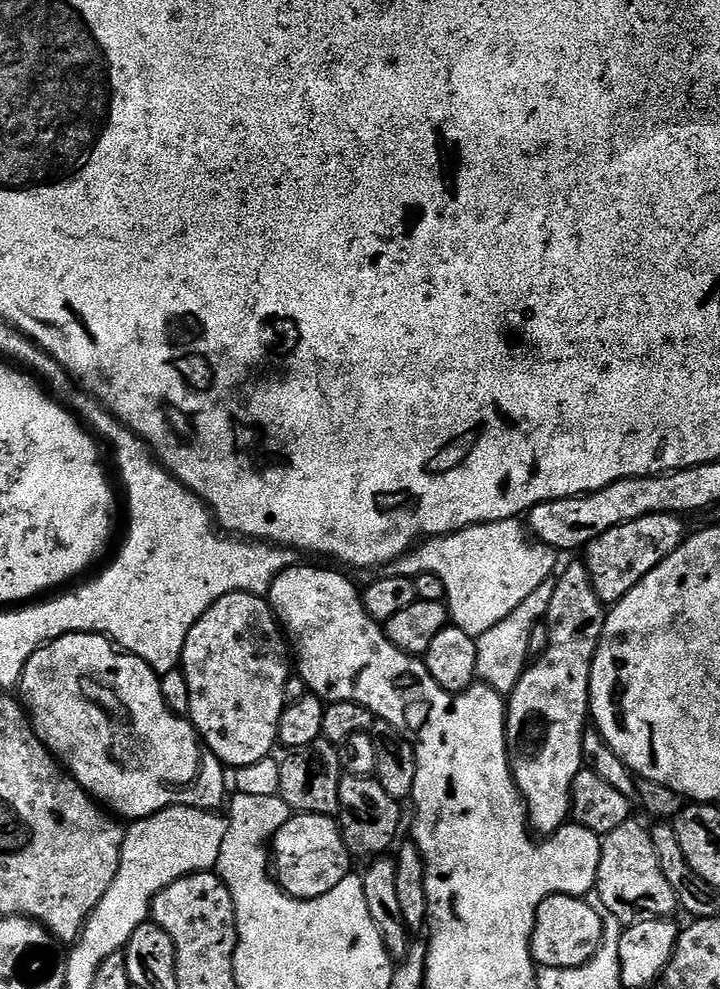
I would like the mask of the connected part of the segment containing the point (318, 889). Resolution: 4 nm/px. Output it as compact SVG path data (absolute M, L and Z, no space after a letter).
M294 814L276 832L274 876L285 892L299 900L318 898L353 871L354 857L349 852L340 825L331 816Z

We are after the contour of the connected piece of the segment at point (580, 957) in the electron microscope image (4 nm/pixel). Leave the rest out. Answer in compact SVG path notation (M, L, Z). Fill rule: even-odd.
M551 896L538 906L532 931L532 959L541 969L581 968L604 941L604 916L579 896Z

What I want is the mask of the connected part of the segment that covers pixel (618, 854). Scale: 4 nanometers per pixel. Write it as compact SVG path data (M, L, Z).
M630 818L622 822L618 830L610 830L610 834L601 839L594 892L604 903L603 911L618 917L621 922L677 915L674 886L666 882L666 874L662 874L662 866L658 866L658 854L654 854L654 842L647 823L639 824L636 818Z

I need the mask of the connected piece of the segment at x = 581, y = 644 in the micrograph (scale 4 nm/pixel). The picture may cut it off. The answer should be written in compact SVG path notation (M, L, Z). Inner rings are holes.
M577 562L577 564L568 564L555 577L556 585L554 586L554 598L550 602L550 610L546 617L546 623L549 628L550 640L549 645L541 656L535 657L534 662L529 663L525 668L522 678L518 682L518 686L514 686L514 690L507 697L506 707L508 709L508 757L512 762L512 773L516 777L516 785L520 787L520 797L524 800L524 805L528 808L528 819L531 827L540 834L551 834L557 832L559 828L569 823L570 813L572 811L572 787L574 786L574 778L585 767L586 761L584 751L582 750L582 738L586 731L586 725L590 720L590 697L592 695L592 663L594 662L594 654L600 647L600 635L604 629L604 617L606 615L606 605L600 600L600 596L596 593L594 582L590 578L590 570L587 564Z

